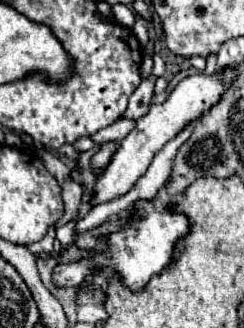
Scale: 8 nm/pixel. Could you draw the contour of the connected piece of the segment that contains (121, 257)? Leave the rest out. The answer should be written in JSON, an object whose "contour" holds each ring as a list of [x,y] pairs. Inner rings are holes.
{"contour":[[[154,196],[152,200],[136,200],[132,212],[120,218],[120,230],[104,236],[102,250],[92,250],[88,258],[80,258],[78,262],[56,264],[52,270],[52,282],[58,288],[78,288],[96,270],[110,268],[118,278],[122,278],[122,284],[126,288],[130,288],[132,292],[140,292],[150,282],[152,276],[160,274],[172,262],[176,242],[190,234],[188,216],[182,212],[174,212],[172,206],[174,202],[162,204],[158,196]],[[138,210],[144,210],[146,214],[136,216]]]}

